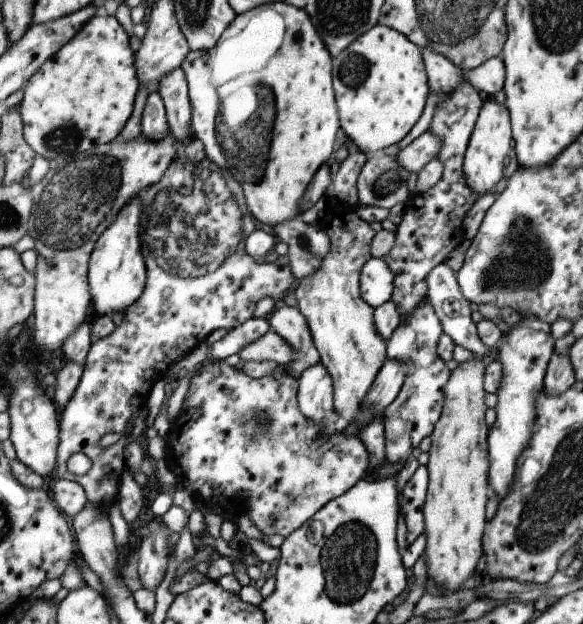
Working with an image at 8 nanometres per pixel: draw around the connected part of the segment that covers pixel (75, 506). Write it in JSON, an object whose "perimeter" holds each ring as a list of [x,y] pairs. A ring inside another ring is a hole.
{"perimeter":[[[54,478],[47,487],[56,507],[68,517],[77,514],[88,501],[85,491],[75,480]]]}

